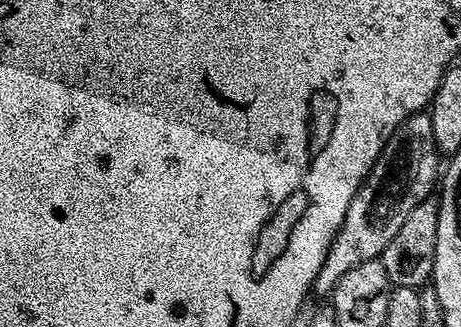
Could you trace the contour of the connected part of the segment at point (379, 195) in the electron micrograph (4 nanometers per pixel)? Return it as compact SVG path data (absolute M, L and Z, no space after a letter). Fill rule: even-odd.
M422 112L407 117L394 135L390 135L362 187L358 187L354 199L350 199L346 219L342 219L342 227L328 249L326 263L322 263L322 271L316 276L314 289L317 294L331 294L346 271L354 271L358 263L375 261L383 255L386 243L390 243L402 228L406 215L410 215L418 203L433 196L442 169L440 160L442 154L436 146L431 116Z

